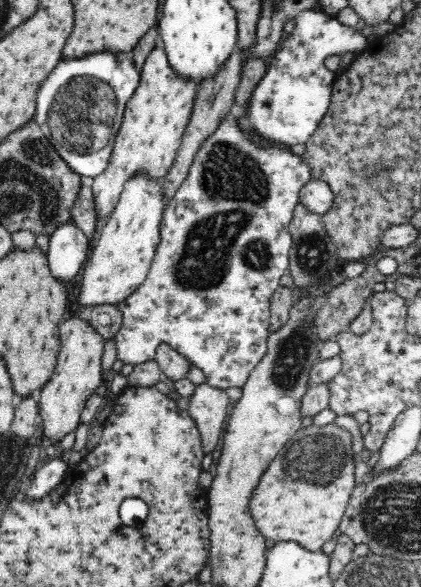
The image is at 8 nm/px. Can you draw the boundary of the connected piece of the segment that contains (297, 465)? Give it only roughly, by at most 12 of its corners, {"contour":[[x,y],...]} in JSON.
{"contour":[[352,434],[292,436],[250,513],[264,539],[317,551],[355,488]]}

